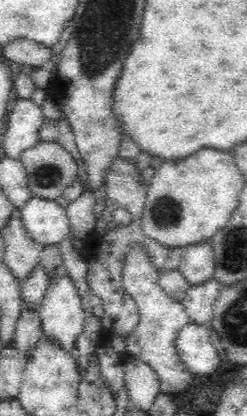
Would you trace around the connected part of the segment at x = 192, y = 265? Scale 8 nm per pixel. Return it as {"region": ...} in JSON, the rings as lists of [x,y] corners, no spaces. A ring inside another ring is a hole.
{"region":[[[210,242],[194,244],[183,248],[179,263],[179,274],[185,279],[188,287],[199,287],[213,278],[213,251]]]}

